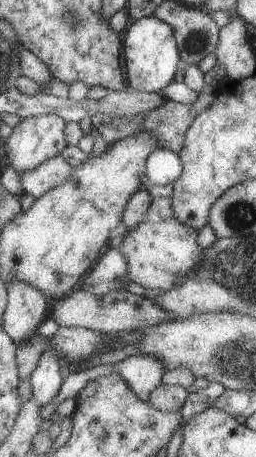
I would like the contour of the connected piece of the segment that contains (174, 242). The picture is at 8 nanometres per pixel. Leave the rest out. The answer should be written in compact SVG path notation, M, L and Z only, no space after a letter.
M178 218L160 220L158 223L146 219L138 227L131 229L118 245L128 262L128 279L140 284L145 289L166 291L175 286L177 279L185 276L201 258L203 247L199 244L199 230L182 223Z

